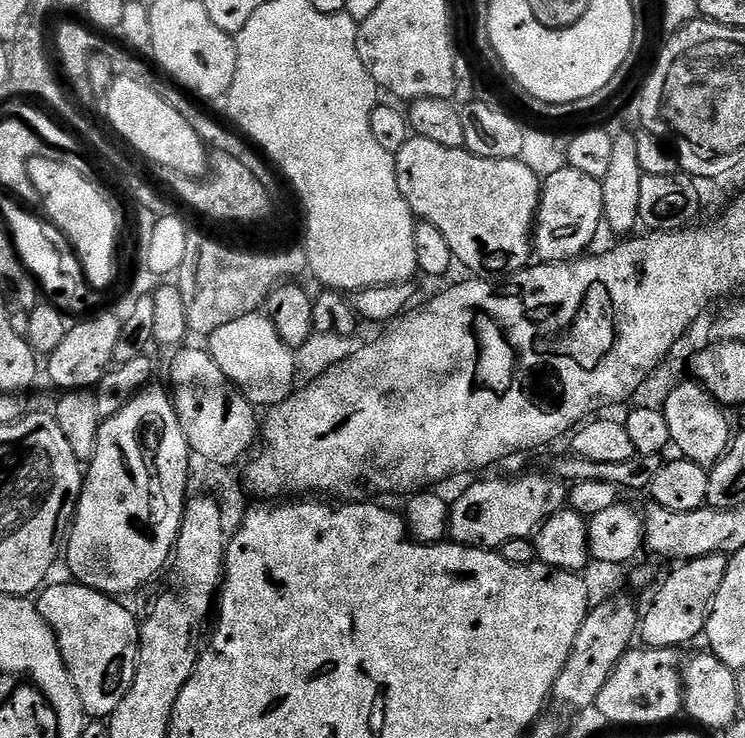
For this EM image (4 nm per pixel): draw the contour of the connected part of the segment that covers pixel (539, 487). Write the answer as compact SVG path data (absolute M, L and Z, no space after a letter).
M532 472L529 476L516 476L513 480L480 480L472 484L450 504L448 536L467 548L499 550L514 538L527 540L535 537L545 520L565 507L569 489L551 474L543 476Z

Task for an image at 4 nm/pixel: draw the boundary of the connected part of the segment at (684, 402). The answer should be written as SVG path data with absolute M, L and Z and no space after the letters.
M699 383L680 384L662 403L662 411L669 427L671 447L677 448L679 455L685 460L693 460L695 464L711 466L717 464L728 451L729 433L724 433L725 409L716 403Z

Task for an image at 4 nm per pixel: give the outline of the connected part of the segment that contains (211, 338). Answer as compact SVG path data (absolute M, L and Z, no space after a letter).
M267 315L234 318L234 322L226 322L226 326L210 333L207 340L207 351L211 352L214 362L218 362L222 374L226 374L229 382L236 385L253 406L280 404L292 395L298 379L297 357L293 349L278 338L278 330L274 330Z

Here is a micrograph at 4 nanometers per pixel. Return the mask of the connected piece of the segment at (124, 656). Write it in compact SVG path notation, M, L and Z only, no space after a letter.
M49 583L35 597L34 603L56 636L61 660L82 700L86 716L108 718L118 702L126 698L134 682L136 659L140 653L138 616L123 608L119 599L104 596L84 584L67 583Z

